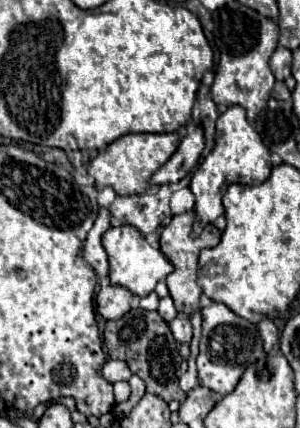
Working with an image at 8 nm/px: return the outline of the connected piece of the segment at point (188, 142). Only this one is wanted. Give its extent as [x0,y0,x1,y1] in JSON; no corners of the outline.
[150,125,204,185]

